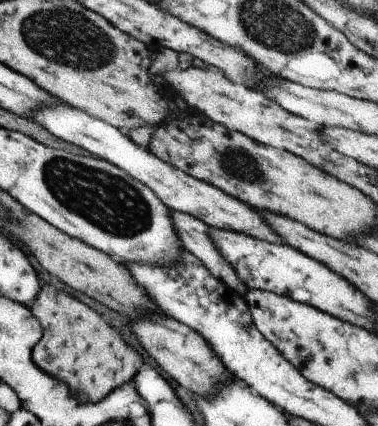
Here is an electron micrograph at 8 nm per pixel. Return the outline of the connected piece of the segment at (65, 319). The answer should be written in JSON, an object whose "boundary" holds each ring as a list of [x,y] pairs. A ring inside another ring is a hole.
{"boundary":[[[42,284],[29,307],[41,322],[43,336],[32,348],[31,360],[43,372],[63,381],[71,396],[79,402],[94,403],[114,388],[132,380],[142,365],[142,358],[115,330],[89,306],[73,296]]]}

